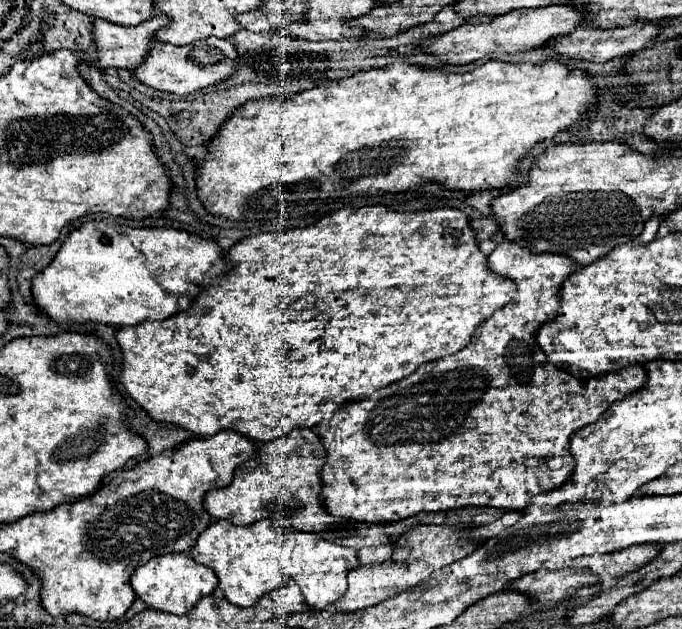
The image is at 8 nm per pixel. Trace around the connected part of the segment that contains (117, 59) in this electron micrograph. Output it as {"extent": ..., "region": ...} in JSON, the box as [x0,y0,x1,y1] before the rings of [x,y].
{"extent":[92,13,170,69],"region":[[[154,13],[152,19],[142,21],[136,27],[124,27],[124,25],[116,25],[104,19],[94,19],[94,27],[92,27],[92,35],[94,35],[94,43],[96,43],[96,61],[92,61],[94,67],[98,69],[106,69],[106,67],[116,67],[116,69],[136,69],[144,55],[148,53],[148,49],[152,47],[152,35],[162,29],[164,25],[168,25],[170,19],[164,17],[162,13]]]}

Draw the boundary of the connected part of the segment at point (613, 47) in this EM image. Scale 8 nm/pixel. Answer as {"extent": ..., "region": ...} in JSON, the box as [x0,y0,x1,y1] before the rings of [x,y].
{"extent":[546,21,658,63],"region":[[[638,21],[636,25],[628,25],[628,27],[616,27],[616,29],[590,29],[588,25],[584,27],[576,27],[574,33],[568,33],[564,37],[554,37],[552,41],[548,41],[546,47],[550,47],[552,51],[556,51],[558,55],[564,55],[566,59],[574,59],[574,61],[594,61],[594,63],[606,63],[614,57],[628,57],[636,51],[640,51],[648,41],[656,39],[658,35],[658,25],[656,23],[648,23],[648,21]]]}

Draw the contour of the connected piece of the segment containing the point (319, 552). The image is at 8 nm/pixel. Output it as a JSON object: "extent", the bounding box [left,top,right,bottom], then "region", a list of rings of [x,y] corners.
{"extent":[190,519,360,611],"region":[[[226,519],[216,521],[200,533],[196,545],[190,549],[190,557],[216,573],[218,587],[232,605],[252,607],[272,589],[296,583],[304,603],[316,611],[330,607],[346,591],[348,571],[360,565],[354,549],[324,541],[316,533],[300,533],[292,527],[276,529],[270,519],[244,527]]]}

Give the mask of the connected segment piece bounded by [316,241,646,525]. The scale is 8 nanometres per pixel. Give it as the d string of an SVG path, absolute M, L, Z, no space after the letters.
M504 241L500 243L494 253L488 257L488 265L494 273L508 277L516 283L516 297L502 309L488 317L488 321L482 321L474 335L472 341L458 353L444 357L444 359L436 359L430 363L420 365L412 375L408 375L406 379L400 379L392 385L386 385L384 389L378 389L372 397L362 399L362 401L350 401L346 405L342 405L332 419L328 421L320 421L320 425L316 425L316 433L324 445L326 451L326 461L320 469L320 479L322 479L322 501L324 507L330 515L342 515L342 517L350 517L358 523L394 523L406 517L412 517L420 511L450 511L450 509L462 509L462 507L496 507L496 509L504 509L504 511L522 511L530 497L558 489L574 471L574 457L568 451L570 449L570 437L574 431L578 431L580 427L584 427L586 423L594 423L600 413L614 403L616 399L624 399L626 395L630 395L632 391L640 389L640 385L646 383L646 371L642 365L630 365L628 369L620 369L620 373L606 373L604 377L588 377L588 379L576 379L572 375L568 375L562 369L552 367L546 361L546 355L542 353L542 349L536 345L534 333L536 329L548 321L550 317L556 315L558 303L560 303L560 285L564 281L564 277L568 277L576 267L574 261L564 257L564 255L552 255L552 253L530 253L528 249L520 247L518 243L512 241Z

